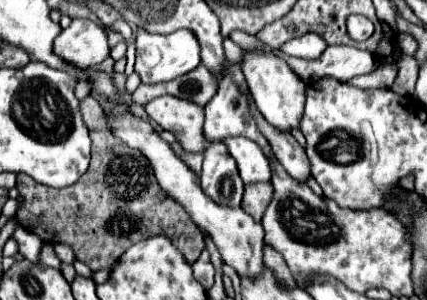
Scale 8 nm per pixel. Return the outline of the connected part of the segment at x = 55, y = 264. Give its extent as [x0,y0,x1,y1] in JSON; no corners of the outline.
[40,244,62,270]

